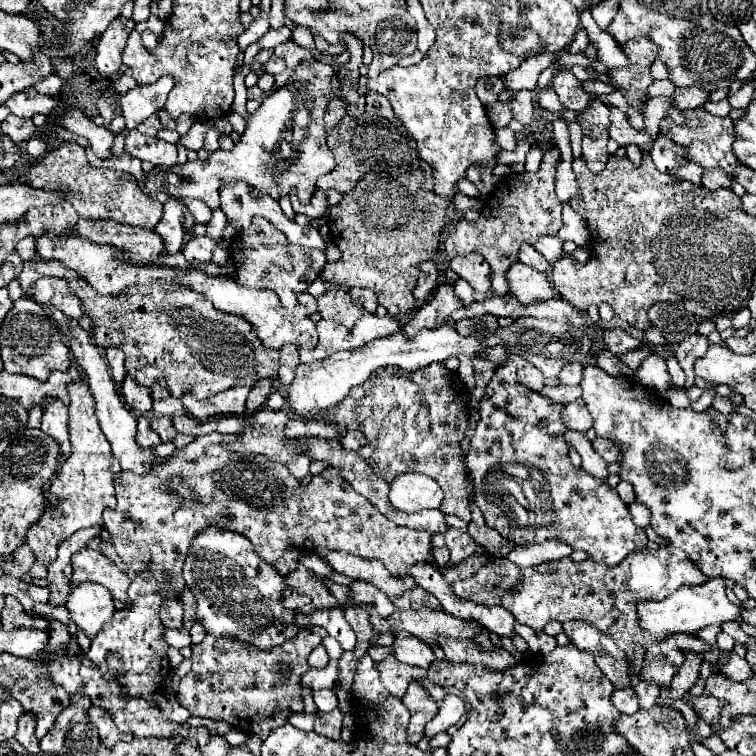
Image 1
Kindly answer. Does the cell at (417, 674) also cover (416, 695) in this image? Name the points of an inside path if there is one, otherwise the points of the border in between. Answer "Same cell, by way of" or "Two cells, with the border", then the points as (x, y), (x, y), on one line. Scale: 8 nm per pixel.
Two cells, with the border (402, 699), (405, 696), (407, 687), (413, 681), (416, 681), (424, 686), (424, 688), (427, 688), (438, 702)

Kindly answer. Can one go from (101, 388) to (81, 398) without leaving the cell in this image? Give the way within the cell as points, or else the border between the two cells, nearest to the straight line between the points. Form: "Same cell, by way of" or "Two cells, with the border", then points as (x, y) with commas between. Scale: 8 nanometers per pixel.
Two cells, with the border (84, 380), (86, 380), (93, 394), (95, 413), (97, 414), (101, 429), (110, 443), (114, 458), (117, 459), (122, 467)

